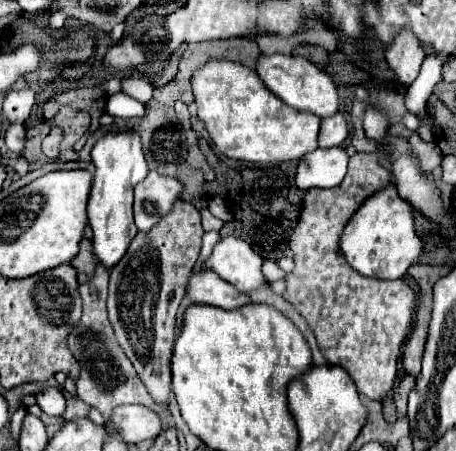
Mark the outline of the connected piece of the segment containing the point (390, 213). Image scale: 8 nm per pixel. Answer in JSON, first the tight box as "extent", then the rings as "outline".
{"extent":[341,182,423,280],"outline":[[[393,182],[371,194],[369,200],[365,200],[351,216],[341,236],[341,252],[345,254],[347,262],[363,276],[385,280],[403,278],[409,266],[419,262],[423,240],[415,232],[413,206],[399,196],[399,190]]]}

